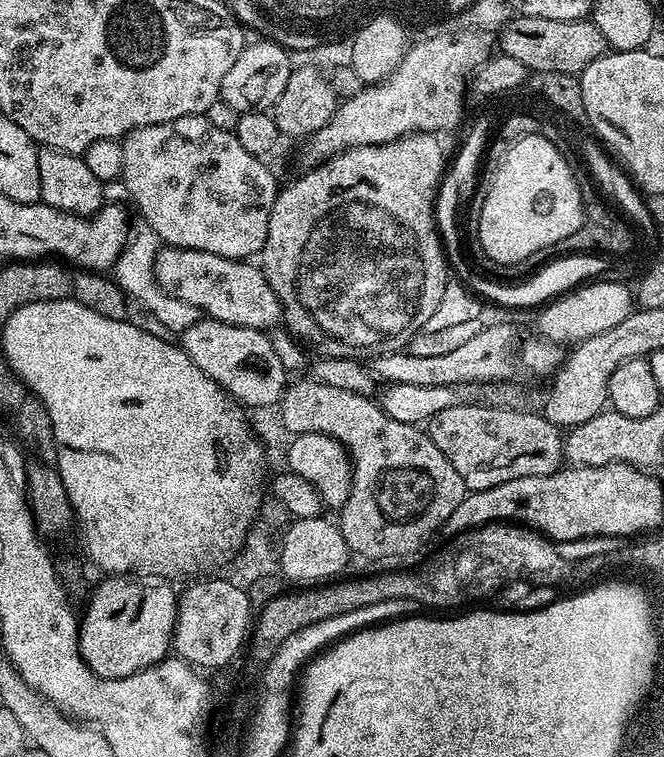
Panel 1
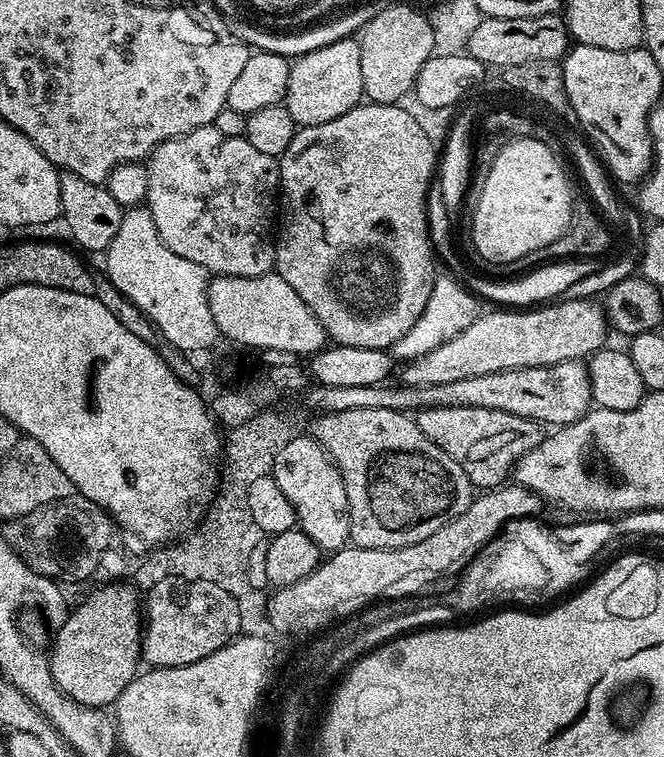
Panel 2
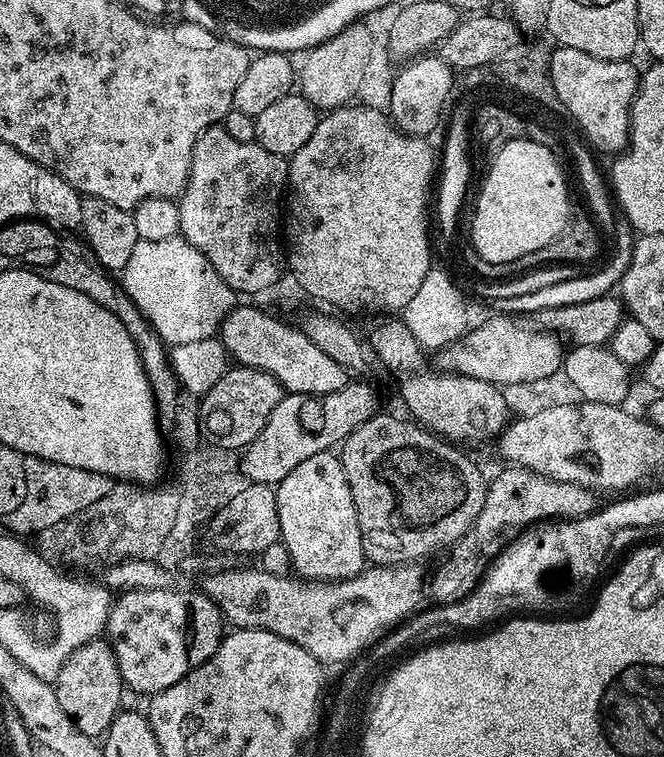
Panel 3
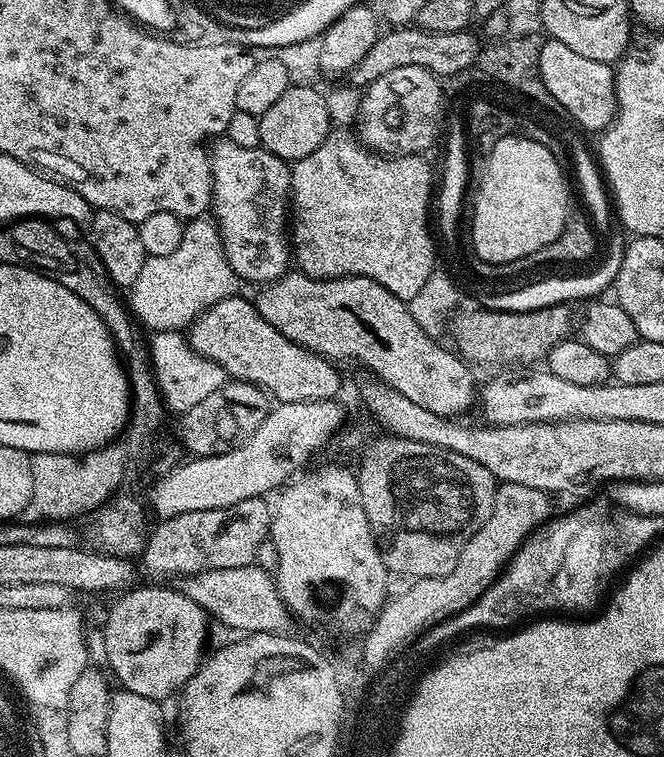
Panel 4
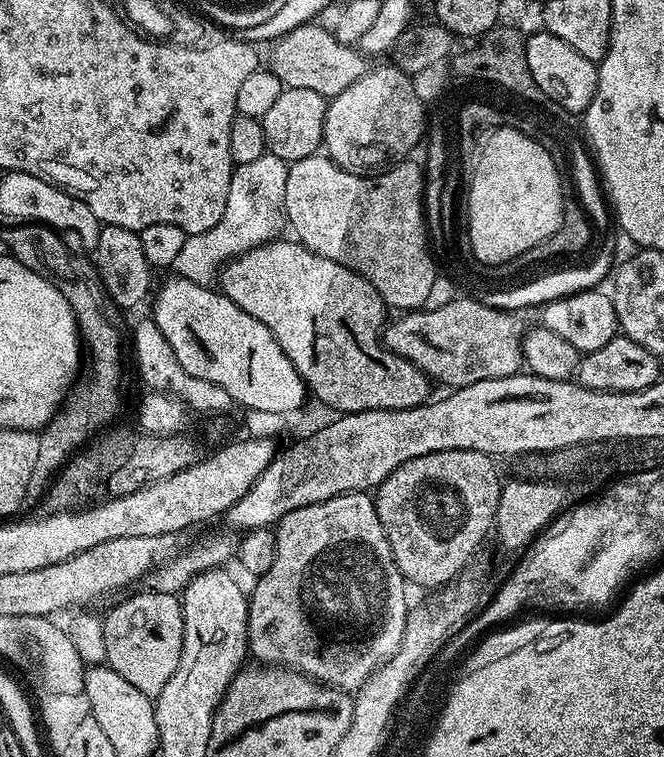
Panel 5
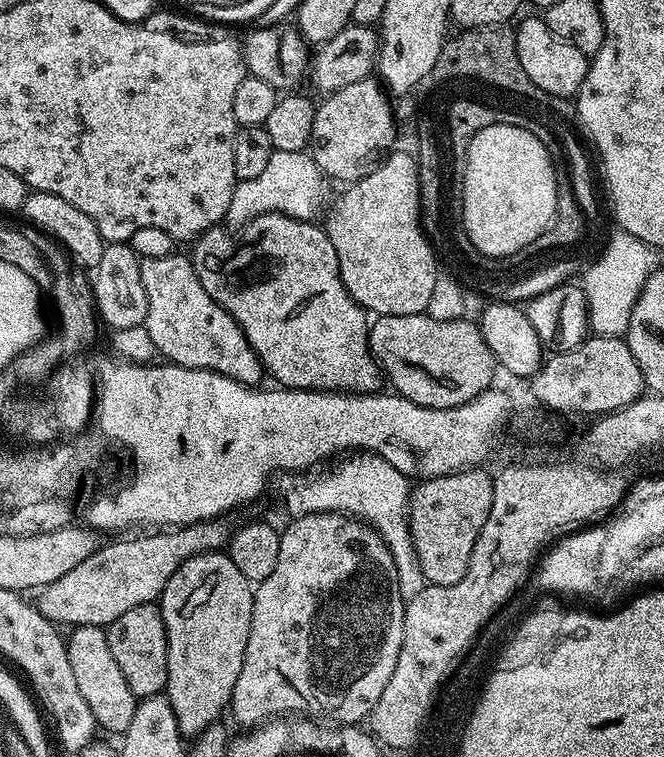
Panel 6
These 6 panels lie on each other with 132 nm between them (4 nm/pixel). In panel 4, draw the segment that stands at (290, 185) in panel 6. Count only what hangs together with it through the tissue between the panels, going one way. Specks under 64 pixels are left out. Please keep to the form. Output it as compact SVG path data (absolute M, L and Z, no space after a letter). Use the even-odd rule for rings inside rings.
M197 218L185 223L178 250L148 257L138 282L130 289L132 308L145 329L150 328L153 333L179 332L191 326L210 306L237 295L236 284L238 277L224 253L220 229L211 219Z

